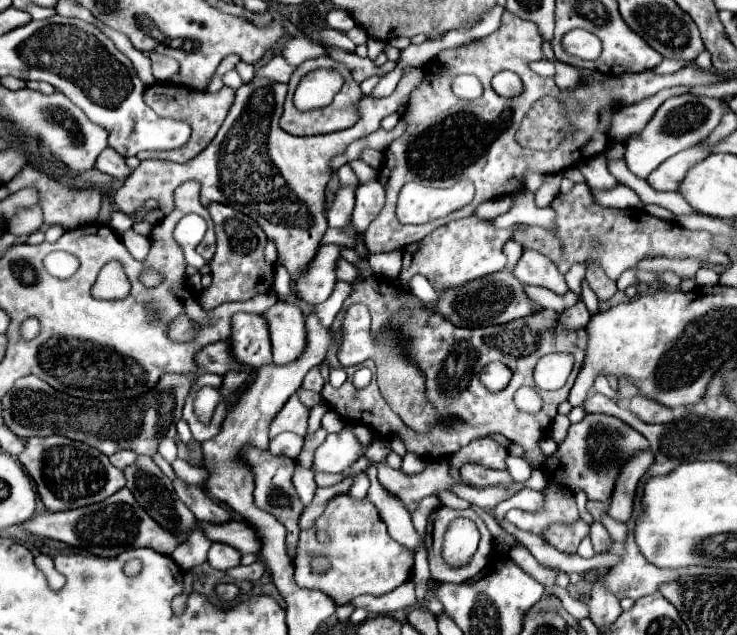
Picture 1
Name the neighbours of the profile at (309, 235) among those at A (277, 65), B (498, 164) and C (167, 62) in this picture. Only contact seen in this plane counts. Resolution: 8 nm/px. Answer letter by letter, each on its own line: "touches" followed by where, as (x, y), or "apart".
A: touches (270, 79)
B: touches (415, 87)
C: apart

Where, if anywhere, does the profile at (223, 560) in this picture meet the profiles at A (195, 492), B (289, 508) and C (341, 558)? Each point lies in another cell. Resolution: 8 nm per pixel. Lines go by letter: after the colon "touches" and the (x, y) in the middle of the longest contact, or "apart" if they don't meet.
A: apart
B: apart
C: apart

